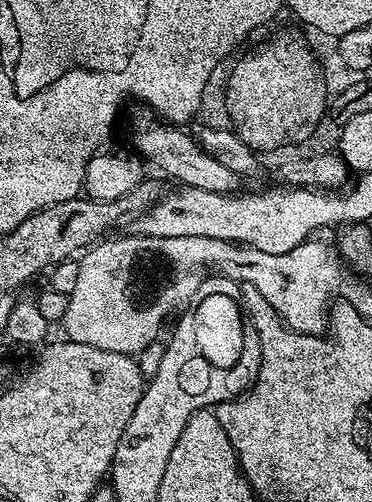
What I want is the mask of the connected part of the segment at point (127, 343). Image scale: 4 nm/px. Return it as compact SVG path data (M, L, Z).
M126 233L122 239L105 237L93 244L80 256L79 278L71 289L67 311L63 320L64 338L71 343L95 345L95 349L107 349L107 353L123 353L136 357L147 345L158 342L165 318L188 303L197 292L197 285L206 273L226 275L244 285L250 283L267 297L267 305L293 331L300 335L319 335L326 330L331 310L331 300L341 283L343 263L334 248L320 243L313 237L300 243L291 253L259 253L259 249L232 243L215 237L147 237Z

